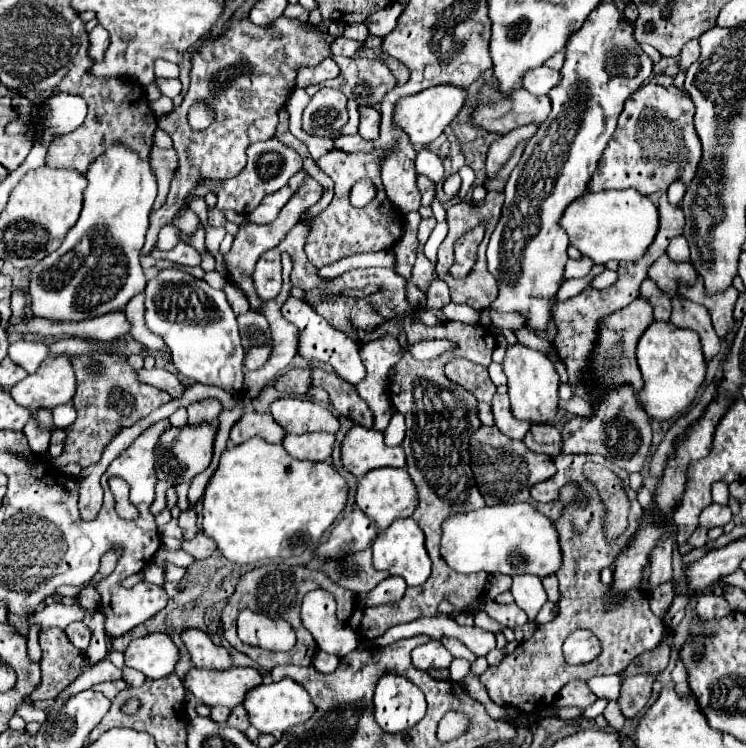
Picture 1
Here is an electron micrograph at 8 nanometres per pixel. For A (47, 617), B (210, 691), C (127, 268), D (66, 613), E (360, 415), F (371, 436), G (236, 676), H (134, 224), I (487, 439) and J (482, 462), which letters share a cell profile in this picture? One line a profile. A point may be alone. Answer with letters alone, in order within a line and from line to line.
A D
B G
C H
E
F
I J

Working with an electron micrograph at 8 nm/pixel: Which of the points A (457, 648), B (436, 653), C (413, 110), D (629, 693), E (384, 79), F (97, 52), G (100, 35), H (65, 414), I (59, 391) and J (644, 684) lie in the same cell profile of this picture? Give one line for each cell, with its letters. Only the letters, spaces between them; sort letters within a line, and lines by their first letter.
A
B
C
D J
E
F G
H
I

